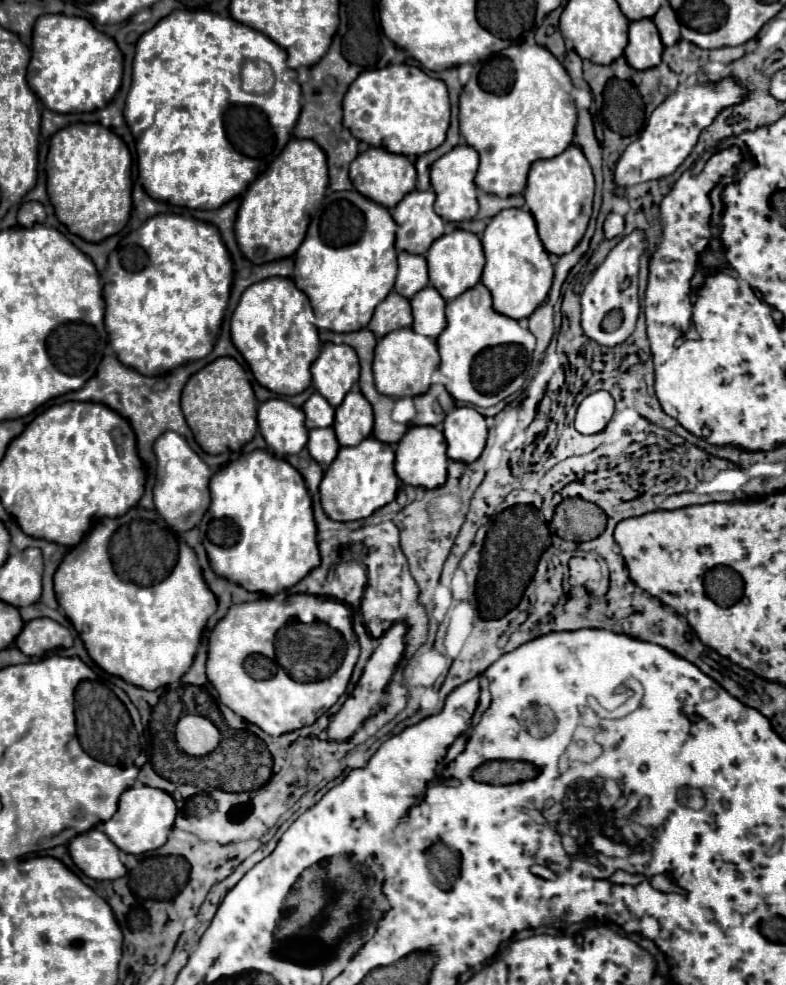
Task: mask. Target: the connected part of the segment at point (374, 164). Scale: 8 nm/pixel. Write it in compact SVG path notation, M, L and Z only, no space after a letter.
M369 148L369 150L361 152L351 162L349 176L351 176L351 182L357 188L357 192L361 192L369 200L373 200L385 208L393 208L395 204L399 204L399 200L403 200L403 196L407 192L415 190L415 180L417 180L417 172L415 172L415 166L411 164L411 160L407 156L387 152L385 148Z

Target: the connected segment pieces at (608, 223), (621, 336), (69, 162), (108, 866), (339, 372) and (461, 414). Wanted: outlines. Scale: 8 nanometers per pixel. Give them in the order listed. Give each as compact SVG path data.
M611 212L611 214L607 216L607 220L605 220L605 238L615 238L617 234L623 232L623 226L625 226L623 216Z
M633 230L607 254L605 262L593 272L589 284L581 294L581 310L583 310L581 326L591 340L603 346L617 346L633 334L639 314L637 274L639 274L639 258L643 252L645 252L645 234L641 230Z
M71 124L53 134L47 154L47 192L57 218L71 234L101 242L119 230L131 214L131 154L125 142L101 124Z
M97 828L75 836L69 844L69 852L73 862L95 881L115 880L127 874L119 860L119 848Z
M327 342L311 366L313 386L331 406L339 406L351 386L359 380L357 352L347 344Z
M459 406L447 412L443 422L447 456L457 462L475 462L487 440L485 416L471 406Z

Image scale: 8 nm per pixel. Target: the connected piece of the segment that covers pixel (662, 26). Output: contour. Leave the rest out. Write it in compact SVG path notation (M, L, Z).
M665 2L659 8L659 12L653 16L653 22L659 28L659 34L661 34L661 40L665 46L673 46L679 40L679 22L677 22L675 12L669 6L669 2Z

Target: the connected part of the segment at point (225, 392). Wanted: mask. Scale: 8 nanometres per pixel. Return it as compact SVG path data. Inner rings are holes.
M217 358L203 370L193 374L181 394L181 410L197 444L207 454L221 454L225 450L239 450L257 432L257 400L247 380L243 366L233 358Z

